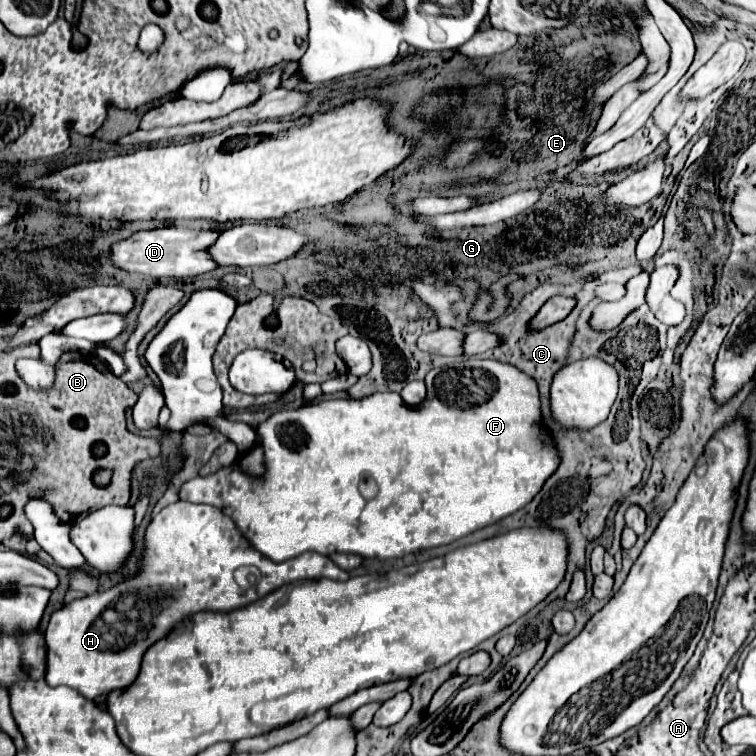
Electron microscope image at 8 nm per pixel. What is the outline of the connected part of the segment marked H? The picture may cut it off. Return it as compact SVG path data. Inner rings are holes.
M179 500L175 504L165 506L147 526L143 538L143 554L135 576L115 584L111 590L73 600L51 616L45 632L45 642L47 642L45 680L49 686L61 686L61 684L69 686L91 700L101 694L109 694L113 690L125 690L139 676L145 650L149 650L153 642L165 638L173 630L173 626L181 624L189 614L199 610L205 612L239 610L293 580L317 580L317 578L331 578L331 580L345 582L349 580L349 574L339 566L333 566L333 562L327 556L321 556L317 552L305 552L285 562L273 562L249 544L249 540L237 530L235 522L227 514L223 514L223 510L217 510L215 506L191 504ZM239 566L257 566L261 572L261 582L247 590L239 588L237 582L233 580L233 572Z

